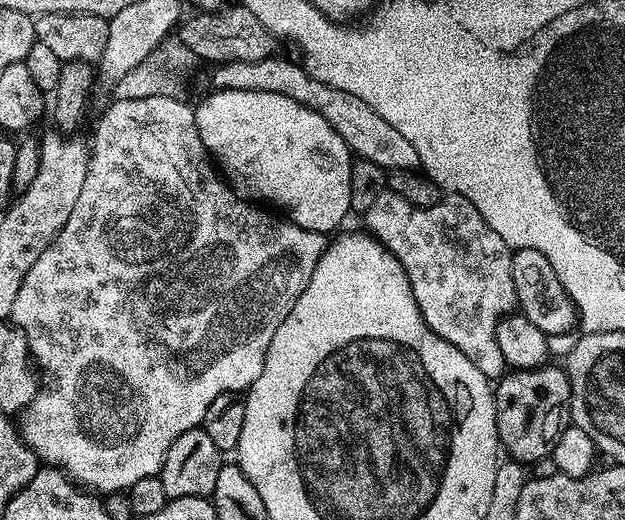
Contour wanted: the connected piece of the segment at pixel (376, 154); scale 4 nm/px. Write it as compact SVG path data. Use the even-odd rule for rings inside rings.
M291 60L284 65L278 63L278 75L280 75L278 87L296 93L300 97L298 103L302 103L306 107L310 107L310 111L322 115L322 119L326 119L326 123L330 123L330 127L334 127L334 131L338 131L338 135L342 135L342 139L357 158L370 160L385 171L416 169L419 166L418 151L414 151L414 146L395 127L390 127L390 123L386 123L386 119L382 119L382 115L378 115L378 111L374 111L374 107L366 107L366 103L362 103L362 99L358 99L358 95L338 91L326 83L318 83L318 79L314 79L309 73L305 77L300 77L300 79L304 79L302 83L290 85L290 77L282 77L282 73L286 75L286 71L294 71L294 63Z

